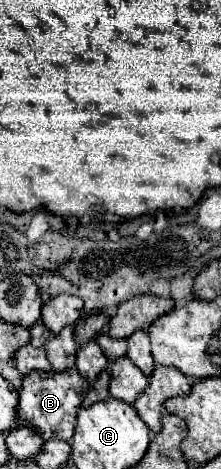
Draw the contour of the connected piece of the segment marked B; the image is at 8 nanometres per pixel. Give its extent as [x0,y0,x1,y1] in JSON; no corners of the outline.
[18,366,88,442]

